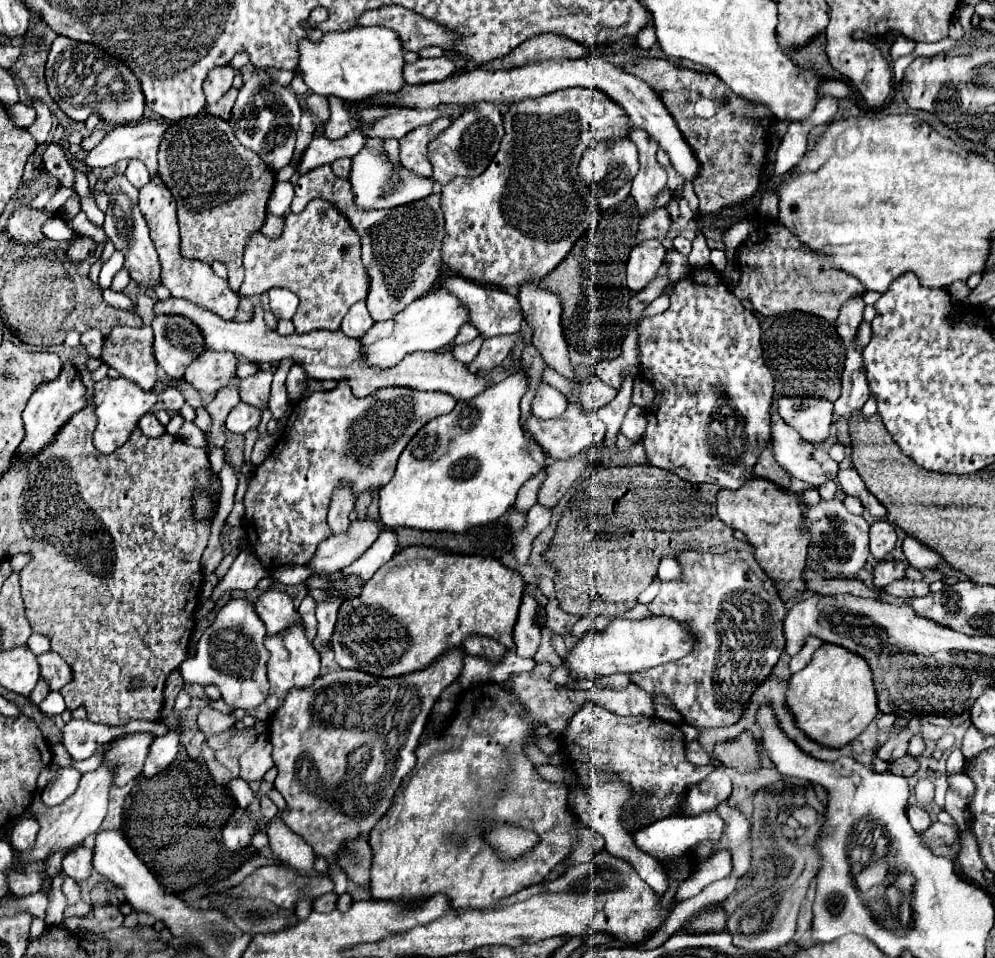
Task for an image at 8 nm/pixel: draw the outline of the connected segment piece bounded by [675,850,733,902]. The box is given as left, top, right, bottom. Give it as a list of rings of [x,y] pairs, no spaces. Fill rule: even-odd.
[[[717,850],[717,852],[713,852],[709,858],[701,860],[699,868],[693,872],[693,876],[679,886],[679,890],[675,894],[677,900],[685,902],[685,900],[697,896],[709,884],[713,884],[717,880],[729,878],[731,870],[733,870],[733,864],[731,864],[729,850]]]

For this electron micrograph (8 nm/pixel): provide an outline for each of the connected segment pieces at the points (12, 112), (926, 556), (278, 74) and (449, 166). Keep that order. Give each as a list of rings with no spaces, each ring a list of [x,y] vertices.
[[[19,102],[7,110],[9,110],[9,116],[13,116],[11,120],[15,120],[19,126],[31,126],[35,122],[35,110],[27,104]]]
[[[907,536],[903,540],[903,554],[905,554],[907,562],[917,570],[933,570],[945,562],[945,560],[941,560],[941,556],[937,556],[937,552],[933,552],[933,548],[923,548],[911,536]]]
[[[265,68],[263,72],[269,72],[269,76],[273,76],[273,80],[277,80],[277,84],[285,84],[285,86],[289,86],[289,82],[293,80],[293,72],[289,72],[289,70]]]
[[[479,104],[461,116],[457,116],[447,130],[443,130],[431,144],[429,144],[429,160],[433,164],[433,180],[447,184],[455,176],[477,176],[481,174],[493,156],[499,150],[503,138],[503,116],[495,104]]]

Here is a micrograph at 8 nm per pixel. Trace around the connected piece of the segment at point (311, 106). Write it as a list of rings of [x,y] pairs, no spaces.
[[[309,94],[307,96],[307,110],[317,116],[319,120],[327,122],[329,120],[329,106],[327,106],[327,98],[325,96],[317,96],[317,94]]]

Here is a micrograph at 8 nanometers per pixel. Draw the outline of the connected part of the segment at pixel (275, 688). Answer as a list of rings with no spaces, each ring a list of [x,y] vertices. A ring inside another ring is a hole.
[[[291,628],[289,632],[279,634],[279,636],[267,636],[265,648],[271,652],[271,658],[269,658],[269,664],[267,664],[267,674],[269,674],[271,690],[269,690],[265,702],[259,704],[251,712],[251,716],[255,716],[257,720],[267,720],[269,716],[273,716],[273,712],[281,706],[281,700],[285,700],[285,696],[289,694],[291,688],[305,688],[305,686],[313,684],[313,680],[317,680],[317,676],[321,674],[319,652],[307,640],[305,630],[301,630],[301,628]]]

